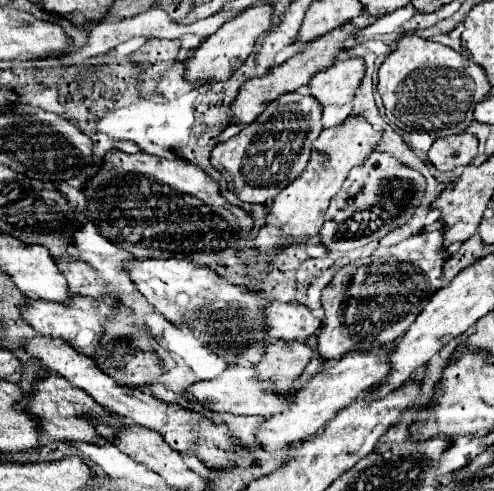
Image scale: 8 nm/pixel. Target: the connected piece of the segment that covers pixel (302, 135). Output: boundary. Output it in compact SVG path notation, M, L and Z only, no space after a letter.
M300 91L286 93L276 101L268 103L264 113L258 115L256 121L246 125L238 135L230 137L224 143L218 143L212 151L212 159L210 159L212 167L228 177L232 191L236 191L242 201L270 203L284 187L288 187L304 171L312 153L312 143L322 131L320 119L322 119L322 105L316 99L312 99L312 95L302 95Z

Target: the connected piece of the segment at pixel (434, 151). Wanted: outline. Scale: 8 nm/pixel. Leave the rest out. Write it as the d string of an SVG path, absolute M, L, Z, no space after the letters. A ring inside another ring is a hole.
M470 133L436 139L430 147L428 159L440 171L452 171L458 165L468 165L478 153L478 139Z

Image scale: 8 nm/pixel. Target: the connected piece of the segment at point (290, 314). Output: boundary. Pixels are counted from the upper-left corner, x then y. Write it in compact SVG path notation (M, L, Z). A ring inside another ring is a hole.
M270 301L264 307L266 327L274 339L306 341L320 329L320 321L306 305Z

